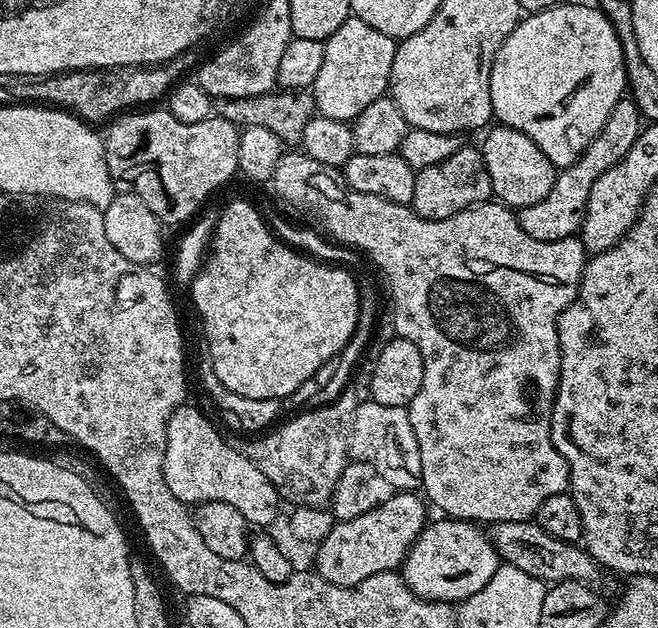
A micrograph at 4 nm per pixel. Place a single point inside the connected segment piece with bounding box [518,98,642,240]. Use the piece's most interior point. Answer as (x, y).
(560, 214)

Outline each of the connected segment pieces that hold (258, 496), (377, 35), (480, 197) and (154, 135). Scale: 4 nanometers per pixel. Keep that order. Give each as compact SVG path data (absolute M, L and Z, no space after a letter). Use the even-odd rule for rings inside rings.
M190 404L176 408L166 426L164 477L170 494L189 506L224 502L244 515L249 525L269 526L278 515L278 493L270 478L236 449L235 443L227 444L223 434Z
M349 15L338 30L329 40L324 41L324 57L322 58L322 70L318 70L318 78L312 83L310 89L312 96L316 99L316 111L326 118L338 118L349 122L355 120L370 102L374 102L378 97L388 92L388 79L390 70L394 62L397 41L392 37L382 34L382 30L374 30L374 26L366 26L357 16Z
M462 146L457 152L450 154L446 162L438 162L438 166L426 166L417 171L414 198L410 207L422 218L441 220L492 199L490 170L486 170L483 151L479 147Z
M132 110L117 115L107 125L108 133L105 131L102 139L110 178L116 185L117 193L133 192L142 198L142 202L146 202L146 206L150 206L150 210L154 210L156 217L165 225L180 224L188 219L191 221L200 212L200 203L215 188L222 187L232 175L237 175L241 129L215 114L202 122L178 122L178 118L166 110L148 111L152 110Z

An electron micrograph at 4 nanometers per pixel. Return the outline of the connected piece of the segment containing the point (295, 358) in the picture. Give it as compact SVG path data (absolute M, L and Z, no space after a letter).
M244 200L230 201L225 206L224 213L221 216L219 214L215 221L215 231L212 233L206 263L190 285L192 300L196 303L197 310L200 311L200 320L204 323L204 336L208 339L208 356L212 359L209 360L210 366L214 370L214 374L218 374L218 382L222 382L222 386L234 390L234 394L242 394L242 398L274 398L283 401L290 394L294 394L294 390L298 390L298 386L302 386L302 382L306 382L306 378L310 378L314 374L314 370L318 370L326 362L337 359L356 333L356 319L360 313L360 288L358 283L356 284L355 278L348 272L351 271L347 267L321 262L289 247L273 231L269 221L266 222L260 217L260 212L254 205L247 204Z

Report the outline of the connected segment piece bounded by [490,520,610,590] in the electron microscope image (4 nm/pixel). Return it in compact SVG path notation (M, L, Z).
M532 520L495 523L491 525L490 535L503 563L518 567L536 579L545 582L577 580L597 590L603 589L603 584L610 579L609 573L580 544L562 542L562 538L546 534L546 530L542 530L542 526Z

